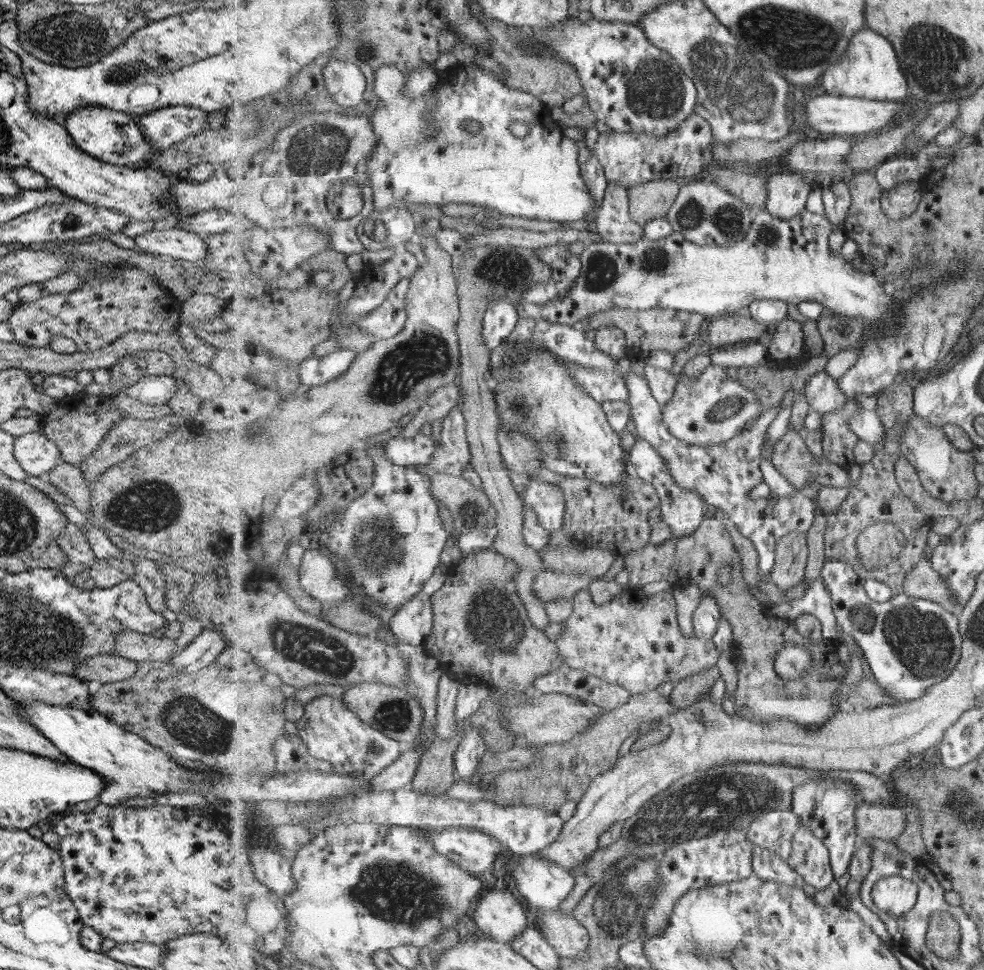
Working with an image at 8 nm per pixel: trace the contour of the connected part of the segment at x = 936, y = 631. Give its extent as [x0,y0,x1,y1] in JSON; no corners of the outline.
[821,560,964,702]

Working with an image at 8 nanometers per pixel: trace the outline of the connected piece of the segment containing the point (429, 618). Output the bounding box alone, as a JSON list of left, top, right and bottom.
[389,564,447,646]

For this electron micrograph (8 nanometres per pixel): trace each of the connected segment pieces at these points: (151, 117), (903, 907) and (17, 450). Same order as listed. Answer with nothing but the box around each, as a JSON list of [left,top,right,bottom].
[[134,105,206,150],[872,876,919,918],[13,433,60,477]]

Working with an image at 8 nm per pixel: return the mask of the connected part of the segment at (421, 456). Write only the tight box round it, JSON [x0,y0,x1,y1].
[383,432,437,468]

